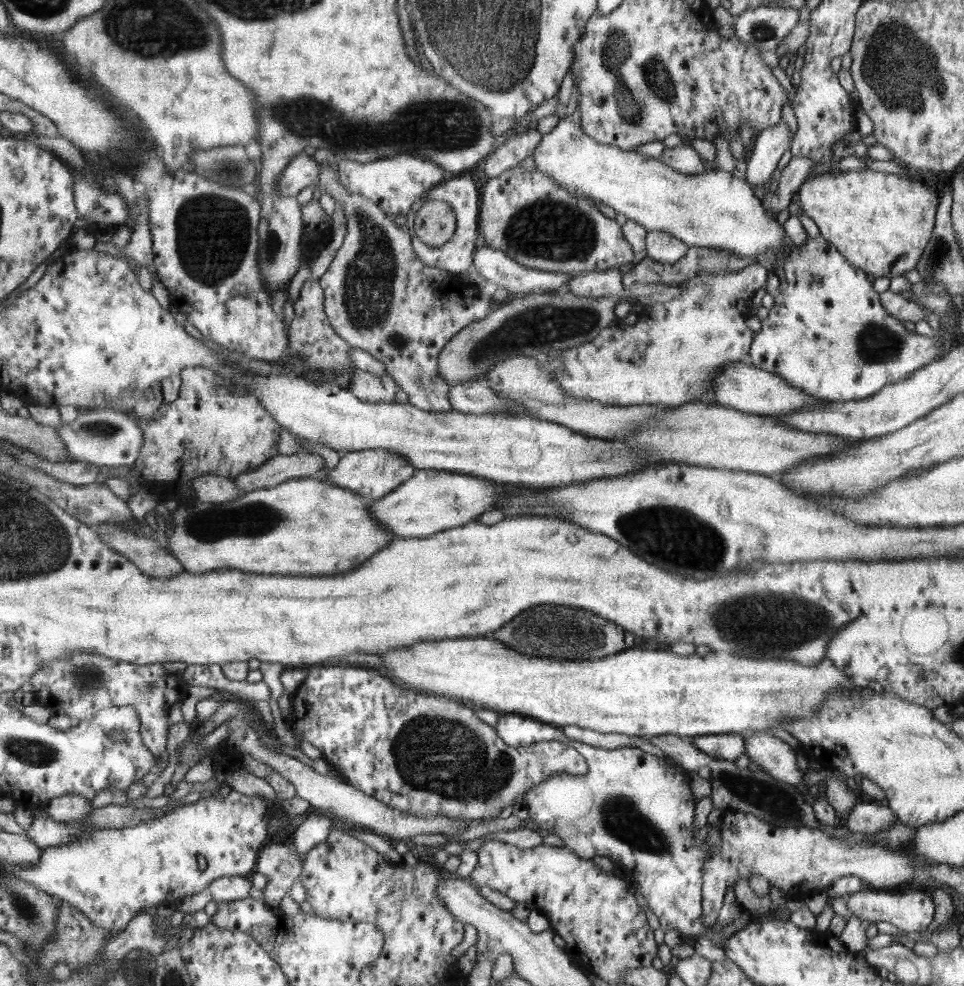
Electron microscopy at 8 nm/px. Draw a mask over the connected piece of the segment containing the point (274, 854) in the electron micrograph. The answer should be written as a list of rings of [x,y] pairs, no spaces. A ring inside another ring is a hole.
[[[269,844],[260,849],[256,872],[267,878],[263,894],[266,904],[281,910],[281,900],[302,874],[306,857],[293,846]]]

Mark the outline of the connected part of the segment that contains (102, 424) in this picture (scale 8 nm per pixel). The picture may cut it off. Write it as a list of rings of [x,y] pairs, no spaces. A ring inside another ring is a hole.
[[[82,410],[74,421],[62,423],[56,428],[62,442],[66,444],[69,460],[89,462],[96,466],[132,468],[140,458],[141,448],[145,445],[145,434],[141,425],[130,414],[120,410]]]

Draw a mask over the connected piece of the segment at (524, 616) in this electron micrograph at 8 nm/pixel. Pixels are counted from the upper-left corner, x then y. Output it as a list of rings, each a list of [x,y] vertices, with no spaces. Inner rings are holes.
[[[541,605],[530,610],[524,610],[498,631],[489,634],[494,640],[502,640],[507,646],[518,653],[532,657],[549,657],[560,660],[590,660],[602,659],[610,654],[620,653],[624,650],[624,630],[622,625],[598,616],[590,610],[584,610],[584,618],[578,613],[568,612],[566,605]],[[592,622],[592,638],[584,636],[586,628]]]

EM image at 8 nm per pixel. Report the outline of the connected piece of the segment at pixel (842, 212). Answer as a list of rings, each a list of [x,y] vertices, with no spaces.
[[[865,168],[854,172],[846,172],[846,174],[840,174],[840,176],[815,176],[808,179],[802,184],[802,187],[796,193],[799,196],[798,199],[801,204],[801,209],[806,216],[818,225],[821,236],[831,242],[836,250],[854,267],[863,270],[865,273],[873,274],[875,277],[894,278],[896,276],[903,276],[906,272],[914,269],[918,264],[920,257],[923,255],[924,249],[927,243],[931,239],[935,228],[935,216],[939,205],[939,197],[936,192],[928,187],[923,182],[911,182],[906,176],[900,176],[896,174],[886,174],[882,172],[873,172],[872,170]]]

